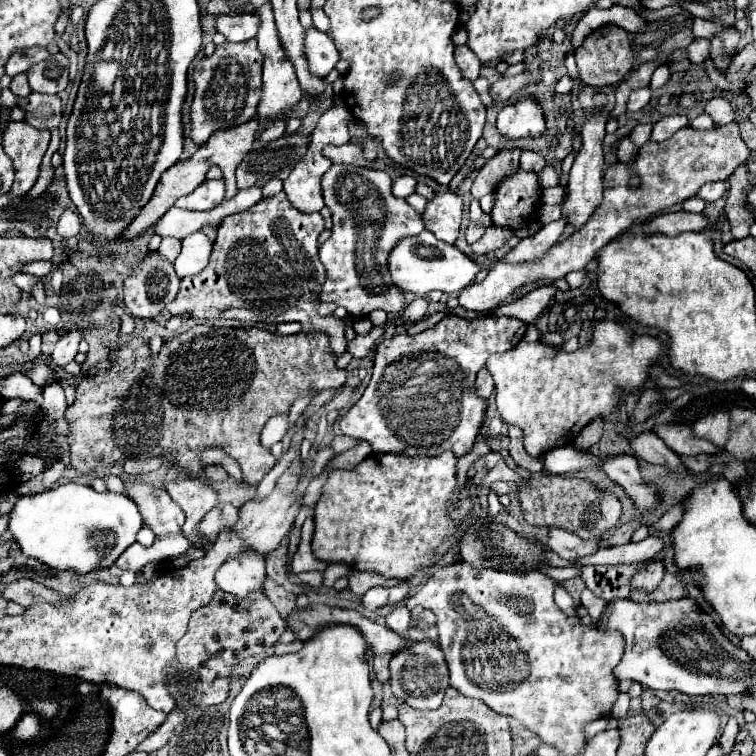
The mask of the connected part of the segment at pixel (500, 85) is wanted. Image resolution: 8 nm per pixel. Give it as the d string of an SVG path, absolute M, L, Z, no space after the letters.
M525 71L515 77L501 77L495 85L491 85L491 95L495 101L507 101L521 89L527 89L531 83L531 73Z

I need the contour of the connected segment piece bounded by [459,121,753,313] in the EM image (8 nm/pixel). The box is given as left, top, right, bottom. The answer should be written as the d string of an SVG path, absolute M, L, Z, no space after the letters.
M733 121L733 123L729 123L729 125L723 125L723 127L717 127L717 129L693 129L693 127L689 125L689 127L679 129L679 131L677 131L671 139L667 139L667 141L661 141L661 143L657 143L657 141L647 141L647 143L641 147L639 157L637 157L637 163L635 163L635 171L637 171L637 175L641 177L641 187L639 187L639 189L631 191L631 189L627 187L631 171L629 171L629 167L627 167L625 163L615 163L615 165L611 165L611 167L607 169L607 173L603 175L603 189L605 189L603 201L601 201L601 205L593 211L593 215L589 217L589 221L587 221L579 231L571 233L565 241L555 243L551 249L547 249L547 253L545 253L539 261L507 263L505 259L501 259L501 261L493 263L493 267L489 269L487 277L485 277L481 283L473 283L473 285L469 285L467 289L463 289L463 291L459 293L459 305L465 307L465 309L469 309L469 311L489 313L489 311L497 309L505 299L509 299L509 297L515 293L515 289L519 289L519 287L523 287L523 285L527 285L527 283L535 283L535 281L543 281L543 279L561 279L561 277L565 277L565 275L571 273L571 271L581 271L581 269L585 269L585 265L597 255L597 251L599 251L603 245L607 245L611 239L619 237L619 235L621 235L625 229L629 229L635 221L643 221L643 219L647 221L647 219L649 219L651 215L655 215L657 211L669 209L669 207L673 207L673 205L677 205L677 203L687 201L689 197L695 197L697 191L699 191L699 187L701 187L703 183L727 181L729 175L733 175L735 169L741 167L743 163L749 163L751 157L753 157L751 151L747 149L747 145L743 143L743 139L741 139L741 135L739 135L739 125L737 125L737 121Z

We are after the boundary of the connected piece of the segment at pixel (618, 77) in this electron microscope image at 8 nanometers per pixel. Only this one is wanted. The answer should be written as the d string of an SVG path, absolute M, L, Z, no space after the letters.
M615 25L599 27L591 35L587 35L587 39L583 41L583 47L579 47L579 77L583 79L585 85L591 85L591 87L617 85L633 69L633 63L635 63L633 53L641 61L655 61L655 57L657 57L657 51L651 47L643 47L639 51L633 51L631 37L621 27L615 27Z

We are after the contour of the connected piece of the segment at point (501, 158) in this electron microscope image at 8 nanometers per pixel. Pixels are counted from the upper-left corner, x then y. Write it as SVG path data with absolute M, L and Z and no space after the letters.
M509 149L509 151L499 151L491 161L485 163L485 167L479 171L477 179L473 181L471 195L473 199L481 199L483 195L491 193L497 189L497 185L511 177L519 169L519 149Z

